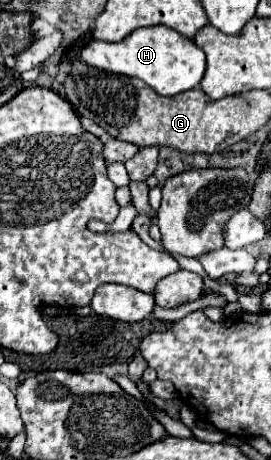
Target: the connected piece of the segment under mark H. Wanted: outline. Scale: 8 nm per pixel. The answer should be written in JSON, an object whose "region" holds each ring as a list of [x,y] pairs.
{"region":[[[165,25],[135,29],[129,37],[117,43],[105,43],[95,39],[81,51],[81,59],[87,65],[93,65],[103,71],[137,77],[145,81],[151,89],[155,89],[159,95],[177,95],[189,91],[199,85],[205,73],[203,51],[193,43],[193,39],[187,39],[175,29],[167,29]]]}

